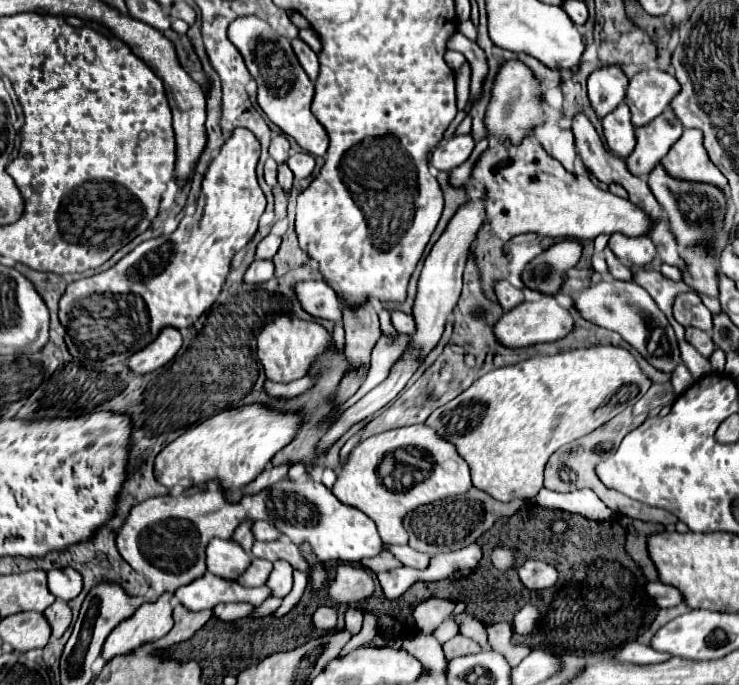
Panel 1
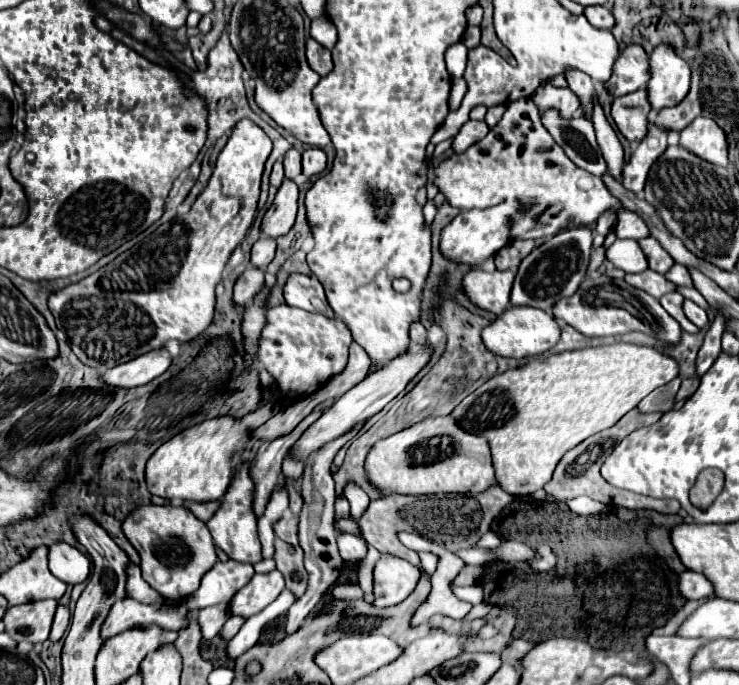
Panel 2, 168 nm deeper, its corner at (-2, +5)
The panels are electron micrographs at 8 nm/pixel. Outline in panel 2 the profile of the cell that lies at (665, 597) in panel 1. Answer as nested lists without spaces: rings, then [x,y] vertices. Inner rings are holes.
[[[685,570],[685,574],[679,574],[677,586],[679,586],[681,596],[687,600],[701,600],[701,598],[713,596],[713,588],[709,586],[709,580],[705,580],[705,576],[701,576],[697,572]]]

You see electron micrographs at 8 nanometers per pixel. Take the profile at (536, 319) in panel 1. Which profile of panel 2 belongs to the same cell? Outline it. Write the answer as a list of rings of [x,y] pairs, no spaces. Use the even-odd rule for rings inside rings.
[[[509,306],[497,320],[493,320],[487,328],[483,328],[483,342],[489,350],[495,354],[507,356],[507,358],[523,358],[523,356],[537,356],[547,352],[559,342],[561,326],[557,324],[555,316],[533,308],[533,306]]]

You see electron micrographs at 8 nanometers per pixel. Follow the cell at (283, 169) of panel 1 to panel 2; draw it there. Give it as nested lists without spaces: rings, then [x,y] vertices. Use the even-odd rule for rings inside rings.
[[[285,178],[277,190],[273,206],[267,210],[267,214],[263,218],[261,230],[267,236],[279,238],[287,230],[291,230],[291,226],[295,222],[295,214],[297,214],[297,194],[299,194],[297,184],[289,178]]]

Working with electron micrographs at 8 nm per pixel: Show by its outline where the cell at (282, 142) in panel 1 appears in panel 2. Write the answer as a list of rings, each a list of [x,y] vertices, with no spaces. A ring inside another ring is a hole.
[[[291,148],[289,152],[285,152],[283,166],[285,166],[285,178],[293,180],[297,174],[301,174],[301,154],[299,154],[299,150]]]

